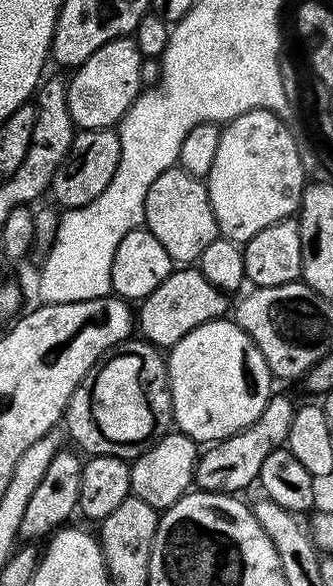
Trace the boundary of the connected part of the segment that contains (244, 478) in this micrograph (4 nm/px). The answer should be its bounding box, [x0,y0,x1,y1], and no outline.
[193,392,295,495]

